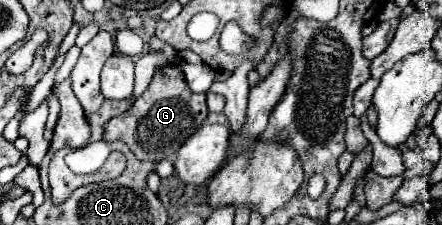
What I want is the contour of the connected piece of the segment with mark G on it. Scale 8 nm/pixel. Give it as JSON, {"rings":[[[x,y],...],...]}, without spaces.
{"rings":[[[167,65],[153,77],[147,91],[135,101],[129,111],[119,117],[111,117],[105,123],[103,139],[123,141],[131,153],[139,157],[139,161],[159,163],[161,159],[175,157],[179,147],[203,125],[207,113],[205,93],[193,93],[185,83],[183,73],[177,67]]]}

